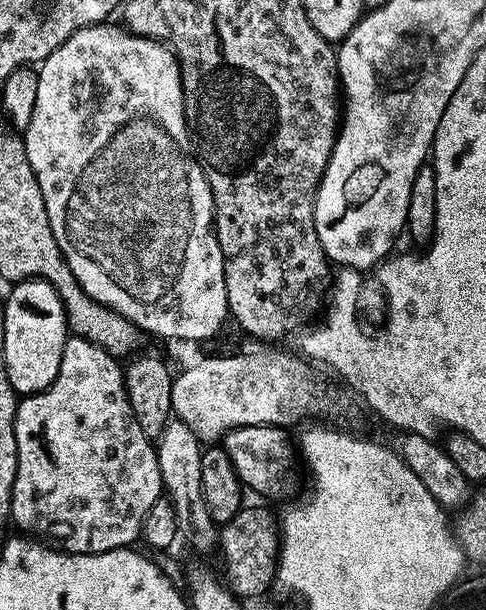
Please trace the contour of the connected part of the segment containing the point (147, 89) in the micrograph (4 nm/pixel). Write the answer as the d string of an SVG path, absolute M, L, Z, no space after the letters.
M103 22L100 24L89 24L87 28L76 30L66 41L48 58L42 61L37 69L38 81L36 82L36 106L32 106L32 118L24 130L24 139L26 141L26 153L28 162L36 174L36 182L40 182L40 190L44 194L44 206L48 210L48 222L52 226L52 234L56 234L58 248L62 256L68 262L72 274L80 282L80 286L96 302L108 306L113 312L119 312L124 318L128 318L143 333L151 332L154 336L163 336L166 340L206 340L209 336L214 336L218 332L218 327L225 320L228 320L228 309L226 307L226 287L224 286L224 254L220 250L218 235L214 232L214 195L210 189L208 178L204 174L202 165L198 163L193 155L186 153L186 136L188 140L188 125L186 123L186 99L182 93L182 68L178 64L178 57L174 51L166 47L160 40L149 40L147 36L137 36L134 32L119 26L117 23Z

